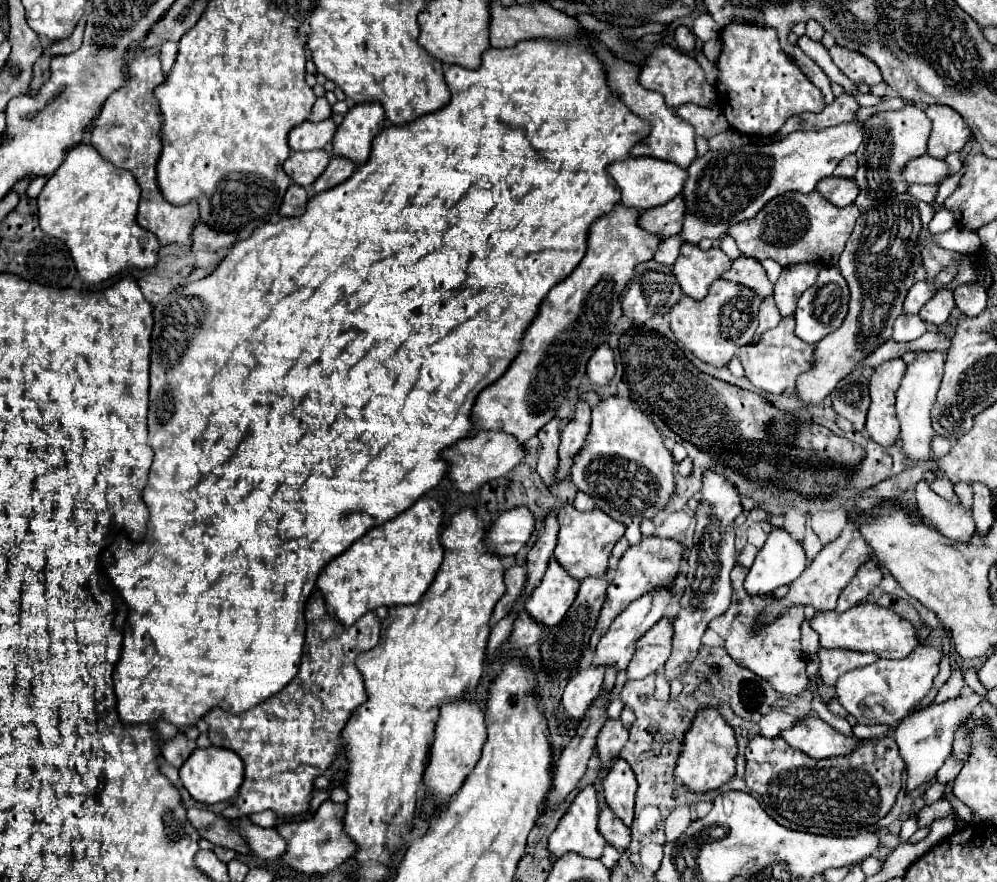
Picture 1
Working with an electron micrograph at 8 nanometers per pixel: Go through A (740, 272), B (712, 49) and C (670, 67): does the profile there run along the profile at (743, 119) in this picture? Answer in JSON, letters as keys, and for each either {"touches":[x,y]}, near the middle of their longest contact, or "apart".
{"A":"apart","B":{"touches":[721,49]},"C":{"touches":[716,94]}}

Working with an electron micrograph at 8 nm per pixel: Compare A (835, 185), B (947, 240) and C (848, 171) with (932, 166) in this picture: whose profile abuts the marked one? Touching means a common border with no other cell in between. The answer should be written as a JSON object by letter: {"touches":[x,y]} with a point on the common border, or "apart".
{"A":"apart","B":"apart","C":"apart"}

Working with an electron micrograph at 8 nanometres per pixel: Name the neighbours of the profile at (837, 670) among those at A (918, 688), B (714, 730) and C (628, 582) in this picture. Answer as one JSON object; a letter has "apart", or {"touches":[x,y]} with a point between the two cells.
{"A":{"touches":[854,669]},"B":"apart","C":"apart"}

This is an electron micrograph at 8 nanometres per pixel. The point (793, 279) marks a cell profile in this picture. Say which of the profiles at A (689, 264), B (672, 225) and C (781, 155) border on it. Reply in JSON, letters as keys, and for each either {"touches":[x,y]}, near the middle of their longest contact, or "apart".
{"A":"apart","B":"apart","C":"apart"}

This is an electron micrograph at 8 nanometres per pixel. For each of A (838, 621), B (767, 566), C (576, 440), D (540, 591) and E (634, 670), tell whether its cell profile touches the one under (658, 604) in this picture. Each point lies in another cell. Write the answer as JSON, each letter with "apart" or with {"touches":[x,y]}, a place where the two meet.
{"A":"apart","B":"apart","C":"apart","D":"apart","E":{"touches":[638,639]}}

